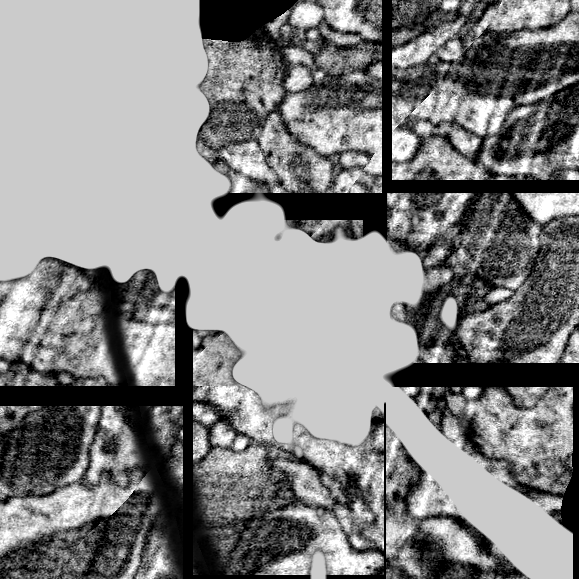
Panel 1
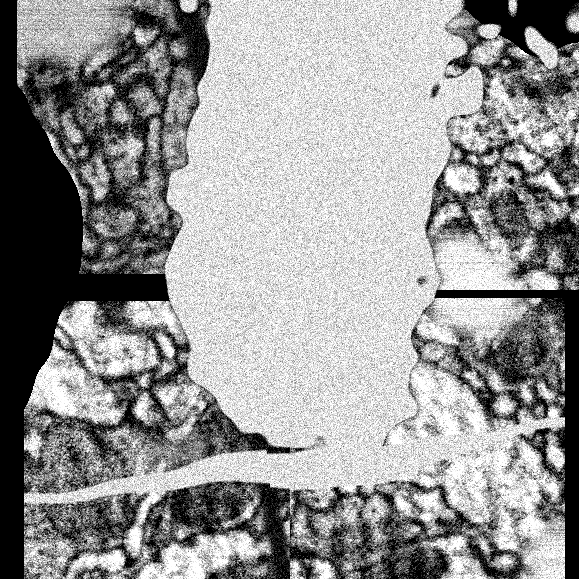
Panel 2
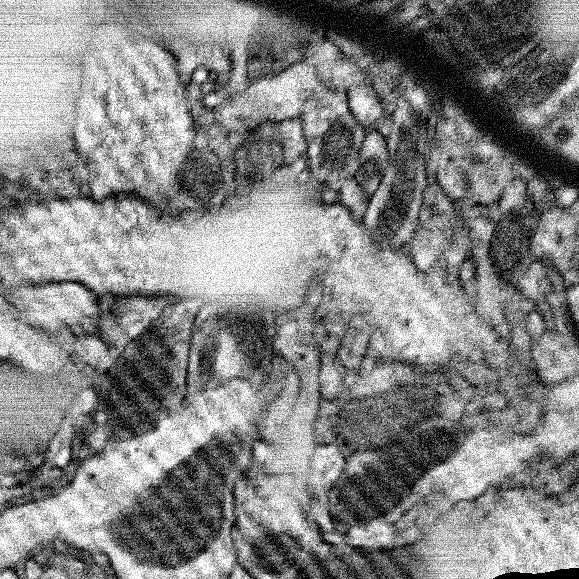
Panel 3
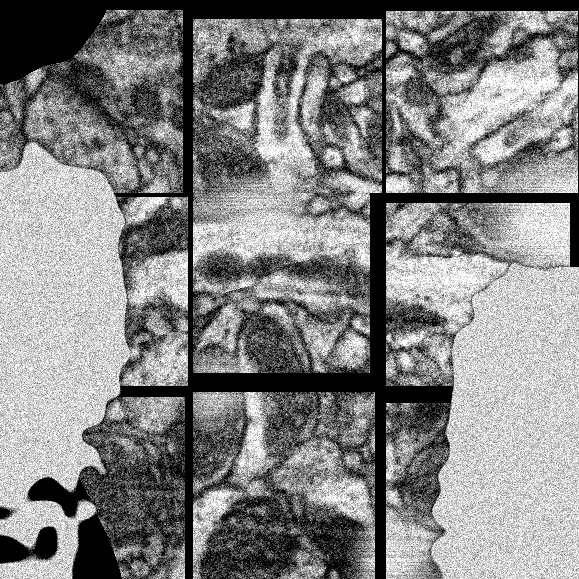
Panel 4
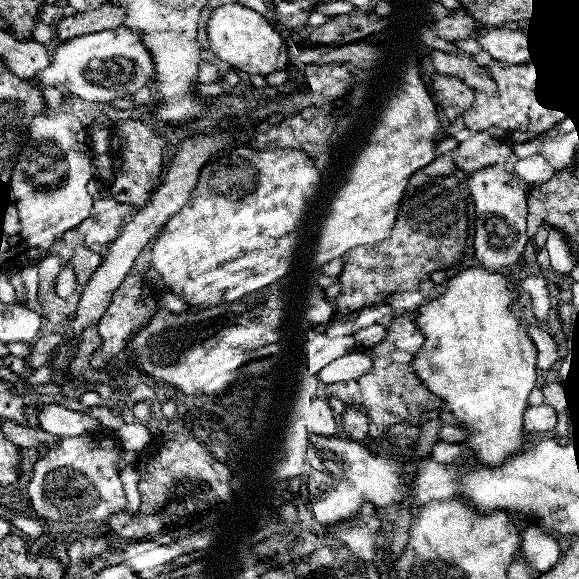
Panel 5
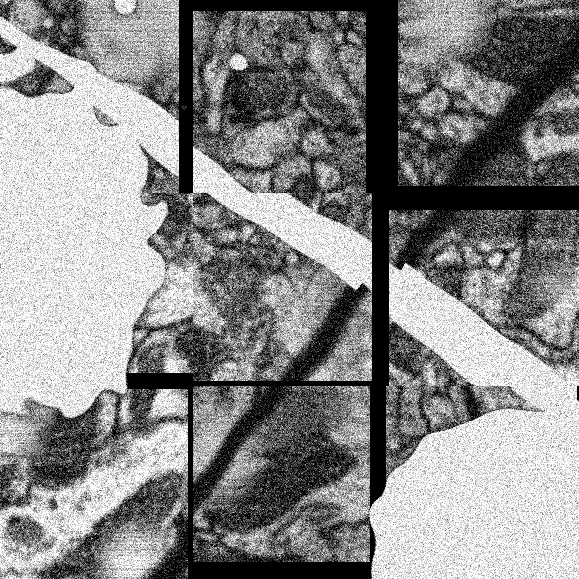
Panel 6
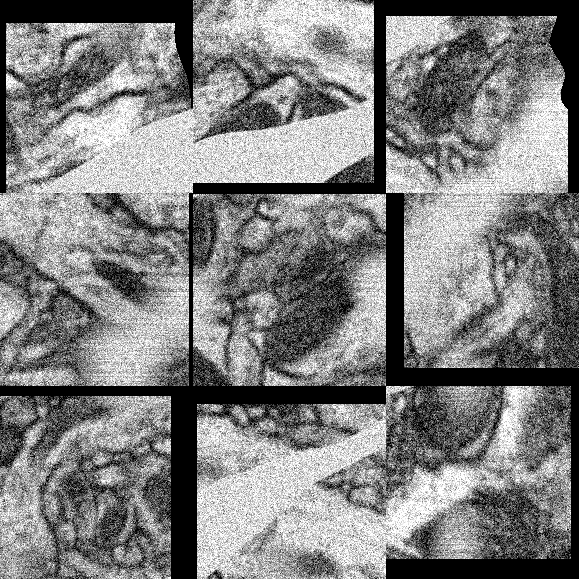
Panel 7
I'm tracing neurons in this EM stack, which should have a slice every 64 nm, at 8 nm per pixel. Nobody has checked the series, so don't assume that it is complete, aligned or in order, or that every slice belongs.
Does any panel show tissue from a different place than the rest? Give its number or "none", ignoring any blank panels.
5

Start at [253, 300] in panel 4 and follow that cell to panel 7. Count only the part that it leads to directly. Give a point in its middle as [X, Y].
[305, 75]

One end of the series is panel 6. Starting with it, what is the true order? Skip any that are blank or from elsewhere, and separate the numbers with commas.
6, 3, 1, 2, 7, 4

